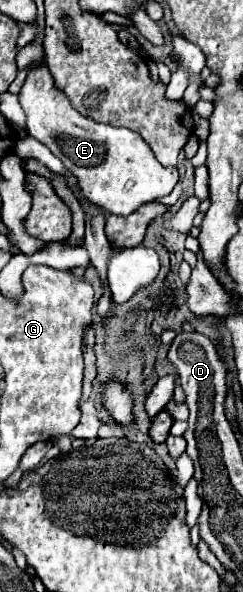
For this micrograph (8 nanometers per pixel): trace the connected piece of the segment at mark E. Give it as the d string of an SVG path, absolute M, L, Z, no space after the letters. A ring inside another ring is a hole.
M34 63L22 91L20 105L26 113L28 133L44 143L70 169L82 187L84 197L114 215L130 215L142 203L170 195L178 183L178 169L164 167L154 157L148 143L134 131L110 127L82 117L58 91L46 63Z

